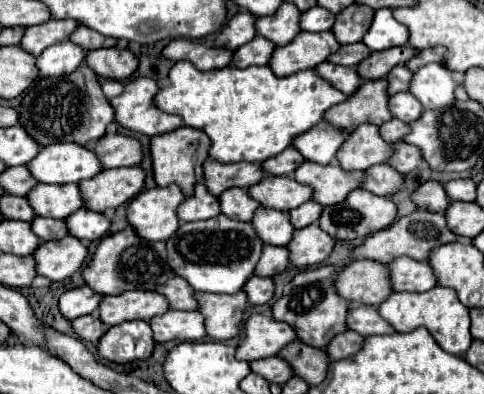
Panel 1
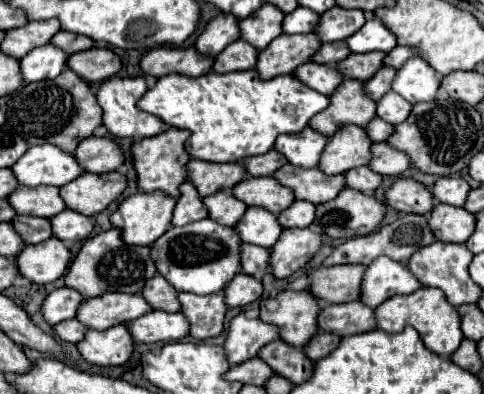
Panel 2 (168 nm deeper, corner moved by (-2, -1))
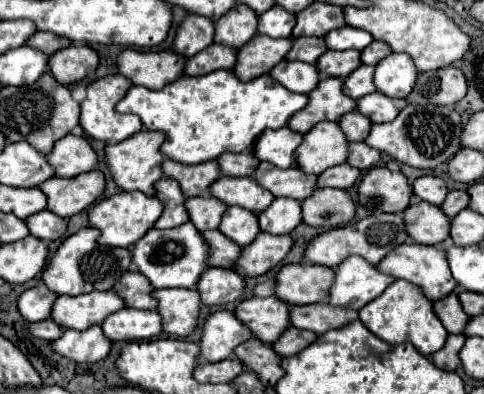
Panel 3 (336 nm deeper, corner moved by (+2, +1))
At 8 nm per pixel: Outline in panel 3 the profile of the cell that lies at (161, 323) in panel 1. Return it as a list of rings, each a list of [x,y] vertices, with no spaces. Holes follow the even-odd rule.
[[[122,308],[114,314],[110,314],[102,322],[104,336],[112,342],[118,340],[148,340],[162,332],[160,326],[160,314],[150,310],[132,310]]]

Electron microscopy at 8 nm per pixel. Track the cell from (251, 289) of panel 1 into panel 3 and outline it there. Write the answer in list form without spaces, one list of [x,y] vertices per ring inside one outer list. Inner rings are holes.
[[[208,268],[208,272],[200,276],[196,290],[200,292],[200,300],[206,306],[228,304],[242,296],[244,278],[232,268]]]

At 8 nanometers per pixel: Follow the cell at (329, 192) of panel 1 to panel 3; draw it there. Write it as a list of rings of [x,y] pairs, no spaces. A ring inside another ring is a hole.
[[[260,162],[252,178],[264,186],[264,190],[272,192],[274,196],[286,196],[294,200],[308,198],[316,188],[316,176],[304,174],[298,168],[280,170],[268,162]]]

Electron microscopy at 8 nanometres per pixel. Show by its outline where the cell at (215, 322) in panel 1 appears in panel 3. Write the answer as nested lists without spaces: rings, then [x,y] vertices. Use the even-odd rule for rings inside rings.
[[[164,288],[154,290],[152,298],[158,300],[158,314],[162,316],[162,330],[174,336],[190,336],[198,322],[200,296],[190,288]]]

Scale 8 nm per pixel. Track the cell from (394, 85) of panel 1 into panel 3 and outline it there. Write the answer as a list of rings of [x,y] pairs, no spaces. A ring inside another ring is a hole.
[[[362,64],[360,68],[356,68],[356,72],[352,72],[352,76],[344,78],[344,86],[342,86],[344,94],[358,100],[358,98],[362,98],[366,94],[376,92],[372,76],[374,76],[374,66],[364,66]]]

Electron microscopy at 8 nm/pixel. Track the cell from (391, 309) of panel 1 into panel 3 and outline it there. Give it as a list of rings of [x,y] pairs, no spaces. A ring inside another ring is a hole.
[[[394,280],[394,284],[388,286],[378,298],[374,298],[364,308],[360,308],[358,318],[380,340],[390,344],[410,342],[424,356],[434,354],[446,342],[448,336],[446,328],[442,326],[442,322],[432,310],[432,302],[422,294],[420,288],[412,286],[406,280]]]

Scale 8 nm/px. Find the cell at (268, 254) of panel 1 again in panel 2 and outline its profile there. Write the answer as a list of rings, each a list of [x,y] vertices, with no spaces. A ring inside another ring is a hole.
[[[244,244],[242,246],[242,272],[252,274],[252,276],[258,276],[258,272],[260,274],[266,272],[268,258],[270,258],[268,248],[260,248],[256,244]]]

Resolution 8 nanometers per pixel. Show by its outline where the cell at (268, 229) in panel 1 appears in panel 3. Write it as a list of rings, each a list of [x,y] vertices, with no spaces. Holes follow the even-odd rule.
[[[230,206],[226,208],[222,222],[218,226],[218,230],[228,236],[230,240],[236,240],[236,244],[240,244],[242,248],[248,246],[260,232],[258,226],[258,216],[254,212],[248,212],[244,208],[236,208]]]

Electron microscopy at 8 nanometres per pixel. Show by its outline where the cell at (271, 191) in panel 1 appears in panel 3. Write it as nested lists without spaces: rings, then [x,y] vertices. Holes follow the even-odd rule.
[[[220,176],[220,180],[212,184],[210,196],[222,200],[226,206],[240,206],[254,214],[264,212],[264,208],[268,208],[270,202],[274,200],[274,196],[268,190],[256,184],[256,180],[228,176]]]

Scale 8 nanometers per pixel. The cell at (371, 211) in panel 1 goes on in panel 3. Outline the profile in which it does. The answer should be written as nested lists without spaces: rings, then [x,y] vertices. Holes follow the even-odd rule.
[[[316,188],[308,200],[302,200],[302,222],[320,228],[348,224],[354,218],[356,204],[344,190]]]

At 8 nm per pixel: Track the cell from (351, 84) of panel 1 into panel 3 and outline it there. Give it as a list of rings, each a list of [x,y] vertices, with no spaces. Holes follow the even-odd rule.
[[[282,60],[280,64],[276,64],[276,68],[272,68],[270,76],[276,82],[280,82],[284,88],[288,88],[290,92],[298,92],[298,94],[312,92],[316,84],[320,82],[320,74],[316,66],[306,64],[306,62]]]

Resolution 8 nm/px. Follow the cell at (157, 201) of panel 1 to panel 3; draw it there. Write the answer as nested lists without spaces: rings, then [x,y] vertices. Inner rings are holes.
[[[120,192],[110,198],[100,200],[94,204],[88,212],[88,222],[92,228],[100,230],[98,242],[102,246],[120,246],[120,248],[132,248],[160,218],[164,206],[156,196],[146,196],[142,192]]]

